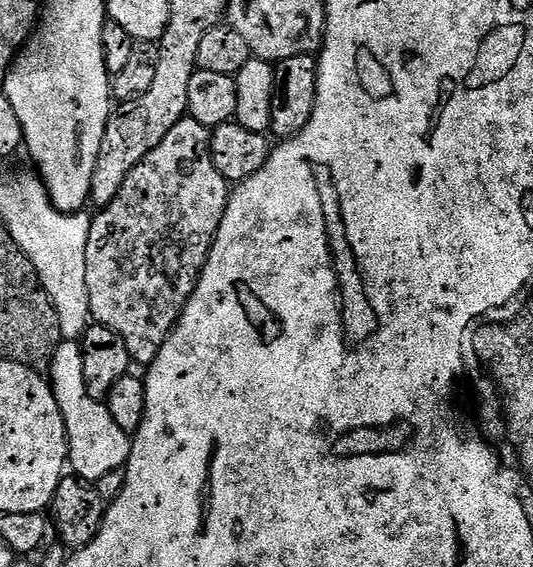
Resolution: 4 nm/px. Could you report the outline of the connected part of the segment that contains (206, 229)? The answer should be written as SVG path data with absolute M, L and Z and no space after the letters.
M184 118L177 122L177 126L173 126L173 130L169 130L169 134L165 134L165 138L161 138L161 142L142 162L133 166L133 170L129 174L129 178L125 178L121 190L117 190L117 198L113 198L113 202L109 202L107 208L94 213L91 229L89 230L88 246L85 249L85 262L87 263L85 279L88 286L91 320L97 324L109 326L117 334L121 334L121 338L125 338L125 346L129 348L132 360L143 362L148 366L151 365L153 359L160 353L161 346L169 338L169 334L174 332L177 322L201 278L203 267L209 258L209 250L213 246L215 235L221 226L221 218L225 218L228 195L229 185L227 180L221 178L217 166L213 166L211 129L201 126L201 122Z

